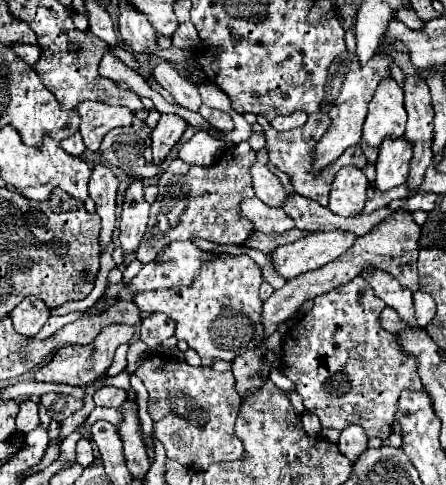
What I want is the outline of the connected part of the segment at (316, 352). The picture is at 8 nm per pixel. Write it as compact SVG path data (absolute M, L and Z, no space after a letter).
M354 278L350 284L342 286L340 292L328 292L314 298L314 308L304 314L292 328L292 340L282 340L280 370L296 384L296 392L304 398L308 412L320 418L324 428L344 430L350 424L358 424L366 430L370 438L386 440L392 432L394 414L398 410L398 398L402 390L422 390L420 378L416 376L416 360L412 356L400 356L400 344L396 344L396 334L386 332L378 316L386 304L374 296L372 288L364 278Z

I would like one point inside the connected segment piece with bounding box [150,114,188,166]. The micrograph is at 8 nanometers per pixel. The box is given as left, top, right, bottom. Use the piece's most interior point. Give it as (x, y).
(170, 127)

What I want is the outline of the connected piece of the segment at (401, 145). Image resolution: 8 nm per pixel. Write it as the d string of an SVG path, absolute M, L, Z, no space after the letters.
M386 136L380 144L380 154L376 162L376 188L386 192L400 186L408 178L412 158L412 144L400 136Z

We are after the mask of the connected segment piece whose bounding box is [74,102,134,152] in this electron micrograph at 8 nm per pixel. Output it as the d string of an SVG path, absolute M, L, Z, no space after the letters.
M82 102L74 110L80 116L80 134L84 146L92 152L98 152L106 132L110 132L116 126L130 126L134 120L130 108L108 106L104 102Z

